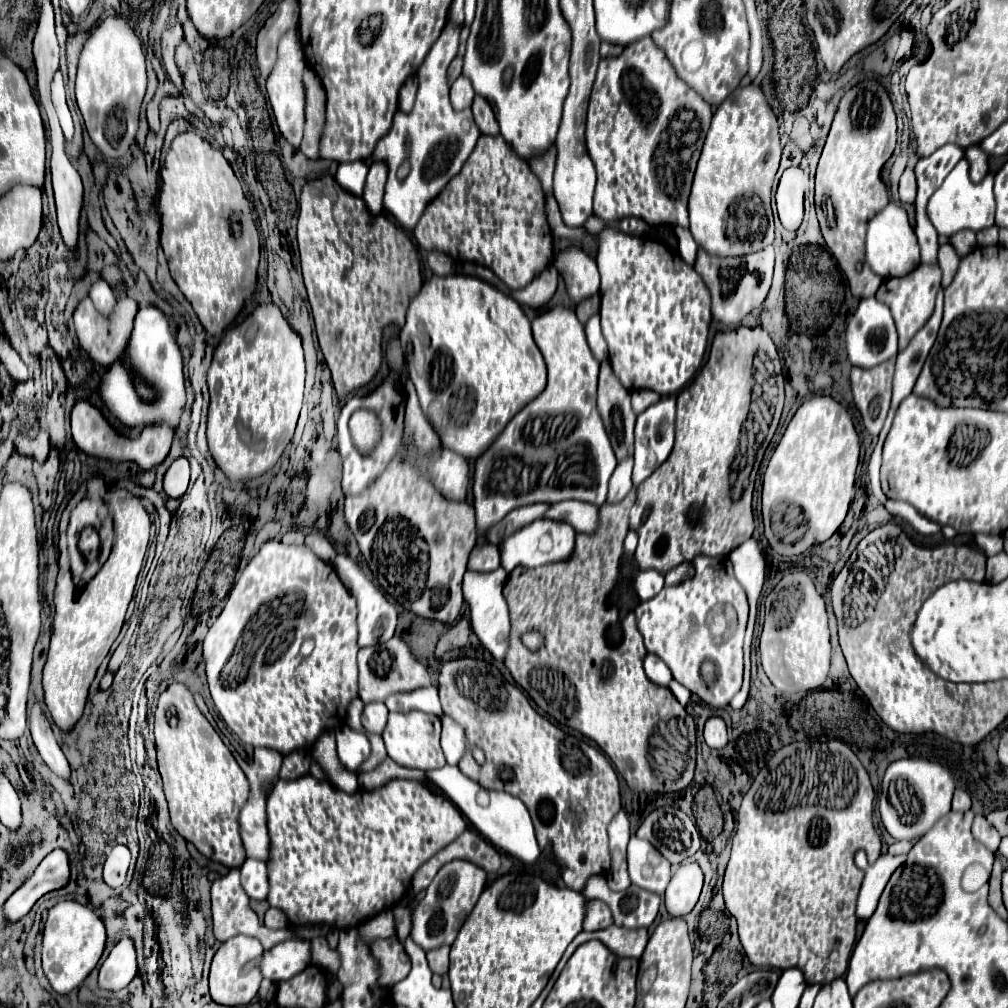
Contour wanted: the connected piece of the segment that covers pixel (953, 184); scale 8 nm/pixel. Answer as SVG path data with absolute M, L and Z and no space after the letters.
M963 158L945 178L945 182L935 190L927 204L927 216L935 226L939 236L951 236L959 230L985 230L995 224L996 202L993 198L993 174L989 172L979 184L973 184L969 178L969 162Z

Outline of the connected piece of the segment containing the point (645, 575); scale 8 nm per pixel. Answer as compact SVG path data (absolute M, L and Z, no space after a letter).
M639 570L633 578L633 588L639 600L645 602L663 588L663 574L659 574L657 570Z

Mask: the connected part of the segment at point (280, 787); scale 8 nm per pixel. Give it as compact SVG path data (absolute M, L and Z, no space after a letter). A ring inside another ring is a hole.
M309 774L297 780L277 780L267 798L267 816L271 836L271 856L267 860L271 888L267 902L283 910L291 926L361 926L397 904L407 894L417 868L467 828L461 812L447 798L431 794L417 780L391 780L377 790L357 790L357 794L345 794Z

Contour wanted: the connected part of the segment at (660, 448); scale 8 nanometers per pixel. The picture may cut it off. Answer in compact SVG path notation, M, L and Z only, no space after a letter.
M665 396L637 416L635 422L635 486L649 478L671 454L675 438L675 396Z

